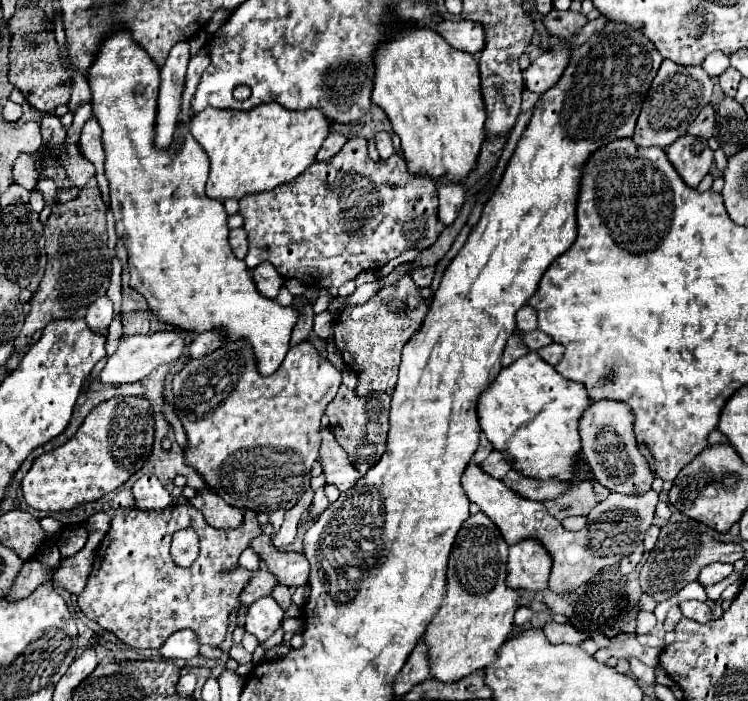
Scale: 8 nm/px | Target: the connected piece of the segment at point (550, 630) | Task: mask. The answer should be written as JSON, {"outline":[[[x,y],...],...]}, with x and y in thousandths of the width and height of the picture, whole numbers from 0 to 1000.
{"outline":[[[733,887],[733,890],[727,890],[725,899],[727,899],[733,916],[738,916],[738,919],[775,919],[778,913],[786,910],[783,904],[778,904],[770,896],[765,896],[762,890]]]}

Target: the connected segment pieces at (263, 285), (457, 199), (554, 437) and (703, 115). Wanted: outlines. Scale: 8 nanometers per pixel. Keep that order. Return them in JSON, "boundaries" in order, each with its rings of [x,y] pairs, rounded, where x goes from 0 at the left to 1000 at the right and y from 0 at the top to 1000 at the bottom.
{"boundaries":[[[[358,374],[345,377],[337,385],[337,397],[340,397],[340,405],[342,405],[345,417],[353,425],[369,425],[372,411],[377,408],[377,397],[372,394],[372,388],[369,388],[369,382],[364,377],[358,377]]],[[[586,257],[583,260],[583,271],[586,271],[586,282],[588,282],[588,314],[599,322],[610,314],[615,294],[620,291],[620,268],[612,260],[594,260]]],[[[711,499],[671,525],[663,542],[644,559],[639,571],[639,599],[658,636],[676,645],[690,659],[690,670],[725,685],[741,679],[762,685],[778,639],[773,599],[783,576],[789,576],[789,571],[778,548],[757,542]]],[[[952,148],[939,154],[939,160],[930,165],[930,171],[922,177],[920,191],[939,194],[939,197],[952,197],[955,194],[955,180],[957,180],[957,157]]]]}

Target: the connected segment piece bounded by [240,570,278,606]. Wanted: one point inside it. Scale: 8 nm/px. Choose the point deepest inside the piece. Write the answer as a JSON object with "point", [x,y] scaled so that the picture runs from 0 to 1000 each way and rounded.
{"point":[349,833]}

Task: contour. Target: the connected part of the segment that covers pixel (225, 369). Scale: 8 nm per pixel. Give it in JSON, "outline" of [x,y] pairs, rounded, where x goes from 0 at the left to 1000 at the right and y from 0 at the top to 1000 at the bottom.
{"outline":[[[324,482],[294,494],[270,514],[249,514],[246,525],[230,542],[235,591],[251,619],[249,662],[270,676],[275,690],[307,722],[340,730],[390,725],[414,696],[414,670],[425,656],[428,639],[428,596],[455,548],[457,534],[412,485],[388,496],[374,525],[361,536],[345,531],[340,499]]]}

